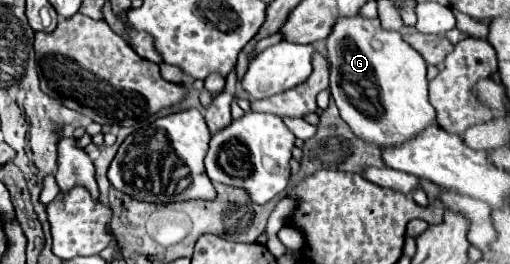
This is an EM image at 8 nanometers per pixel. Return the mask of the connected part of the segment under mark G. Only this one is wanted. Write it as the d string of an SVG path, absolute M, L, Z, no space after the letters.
M340 16L326 38L326 50L332 98L358 138L376 146L396 146L436 120L436 110L428 100L426 62L402 40L400 32L382 28L378 18Z

